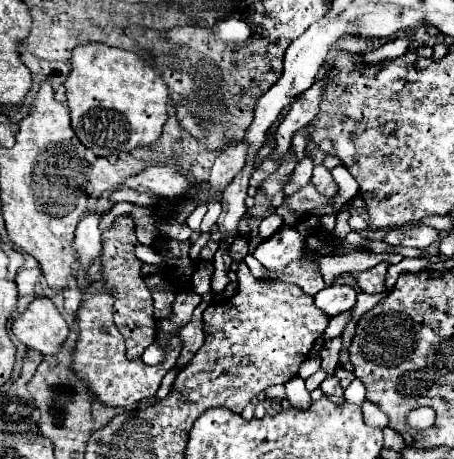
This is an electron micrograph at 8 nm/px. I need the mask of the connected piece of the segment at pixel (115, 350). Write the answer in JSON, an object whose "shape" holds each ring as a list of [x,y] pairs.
{"shape":[[[98,259],[90,265],[88,277],[90,277],[90,285],[88,285],[84,301],[78,309],[80,337],[78,337],[76,353],[72,357],[74,359],[72,369],[76,373],[80,373],[80,377],[88,383],[94,397],[106,405],[126,407],[126,405],[134,405],[142,399],[154,397],[158,387],[160,387],[162,377],[176,365],[176,359],[178,359],[180,349],[182,349],[182,341],[178,339],[178,335],[172,335],[170,345],[168,345],[168,355],[160,365],[150,367],[142,359],[128,361],[124,357],[124,349],[122,349],[122,335],[116,329],[116,325],[112,323],[112,297],[104,291],[102,283],[100,283],[102,275],[100,275],[100,261]]]}

